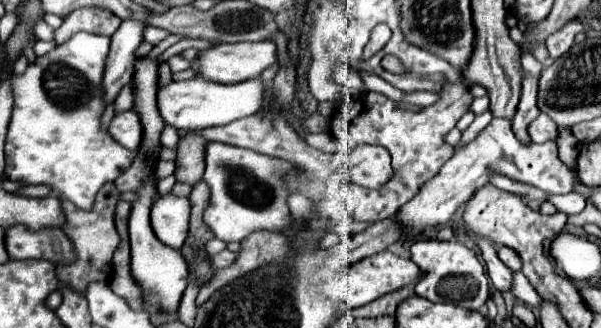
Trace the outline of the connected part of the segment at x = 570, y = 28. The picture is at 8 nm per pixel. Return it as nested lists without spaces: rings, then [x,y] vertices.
[[[571,21],[569,25],[565,25],[563,29],[559,29],[557,33],[549,35],[547,37],[547,51],[549,51],[549,57],[551,59],[557,59],[561,57],[565,51],[569,51],[569,47],[573,45],[573,39],[579,31],[585,31],[585,27],[577,21]]]

